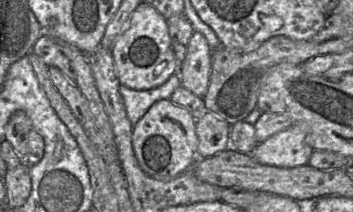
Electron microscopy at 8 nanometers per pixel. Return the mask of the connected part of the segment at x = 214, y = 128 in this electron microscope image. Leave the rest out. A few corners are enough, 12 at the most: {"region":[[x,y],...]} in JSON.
{"region":[[207,111],[196,120],[196,157],[227,150],[231,125]]}

